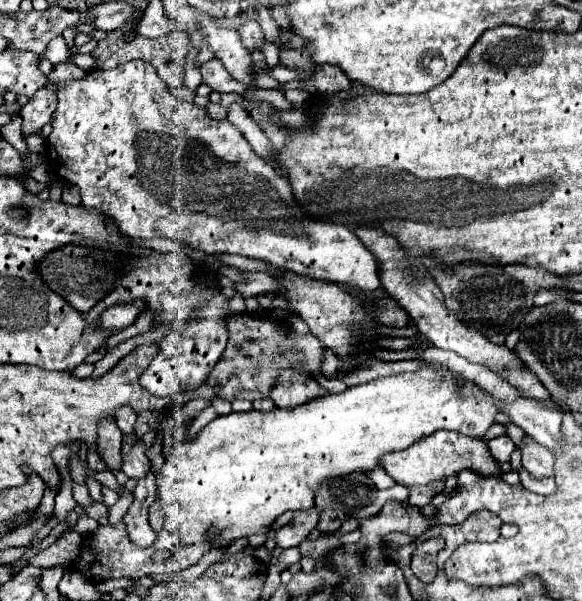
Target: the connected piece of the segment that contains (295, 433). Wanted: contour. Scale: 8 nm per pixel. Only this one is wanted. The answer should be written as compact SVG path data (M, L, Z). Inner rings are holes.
M426 363L424 367L420 367L418 371L408 371L408 373L398 373L398 375L390 375L390 377L382 377L382 379L376 379L376 381L370 381L370 383L364 383L364 385L356 385L356 387L348 387L346 391L342 393L332 393L332 395L326 395L326 397L318 397L318 399L312 399L312 403L306 403L306 405L300 405L296 409L290 409L290 411L284 411L284 409L274 409L270 413L260 413L260 411L246 411L246 413L230 413L230 415L222 415L222 417L216 417L214 421L210 421L194 439L190 441L184 441L184 443L178 443L172 453L166 457L162 469L160 469L160 475L156 479L156 487L158 487L158 495L160 495L160 505L162 505L162 513L164 513L164 529L158 533L158 539L154 541L154 545L142 549L142 547L136 547L130 539L128 539L128 533L124 529L122 523L118 525L102 525L94 531L94 537L90 535L84 543L84 549L82 549L82 555L80 559L76 561L76 569L82 571L86 577L100 577L100 579L112 579L112 577L132 577L132 579L138 579L138 577L146 577L150 573L180 573L192 565L196 565L202 555L206 555L212 547L228 547L232 545L236 539L248 539L252 535L266 535L272 531L272 525L274 525L274 519L280 517L282 513L286 511L304 511L304 509L312 509L314 507L314 495L318 491L318 487L322 483L326 483L328 479L332 477L344 477L348 473L354 473L354 471L362 471L362 473L370 473L374 469L380 467L380 457L384 457L386 453L396 453L396 451L404 451L408 449L412 443L418 443L420 439L428 437L428 435L434 435L436 431L440 429L446 429L446 431L456 431L456 433L462 433L462 435L468 435L468 437L474 437L474 439L480 439L486 435L486 431L494 425L494 415L498 413L498 405L494 401L494 397L490 393L484 391L484 387L480 387L476 381L470 381L468 377L464 375L458 375L454 373L450 367L442 365L442 363ZM156 551L170 551L170 559L166 559L164 563L154 563L152 561L152 555Z

